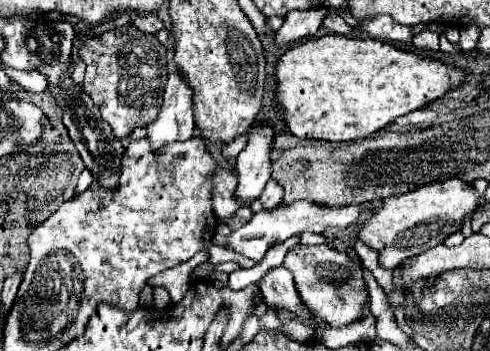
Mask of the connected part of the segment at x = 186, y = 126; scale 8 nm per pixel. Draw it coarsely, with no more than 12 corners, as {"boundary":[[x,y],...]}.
{"boundary":[[169,72],[161,112],[147,126],[153,150],[191,138],[193,92]]}

